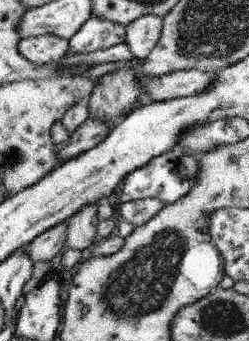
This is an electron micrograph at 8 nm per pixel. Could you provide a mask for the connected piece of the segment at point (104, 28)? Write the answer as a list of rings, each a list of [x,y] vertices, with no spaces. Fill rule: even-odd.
[[[91,16],[81,26],[81,30],[69,39],[70,52],[96,52],[108,50],[124,43],[128,30],[125,26],[111,20]]]

